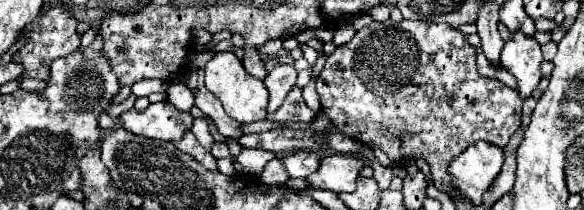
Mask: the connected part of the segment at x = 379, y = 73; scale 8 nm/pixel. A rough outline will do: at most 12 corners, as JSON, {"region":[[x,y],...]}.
{"region":[[385,20],[327,56],[327,132],[393,162],[503,148],[521,98],[443,24]]}

